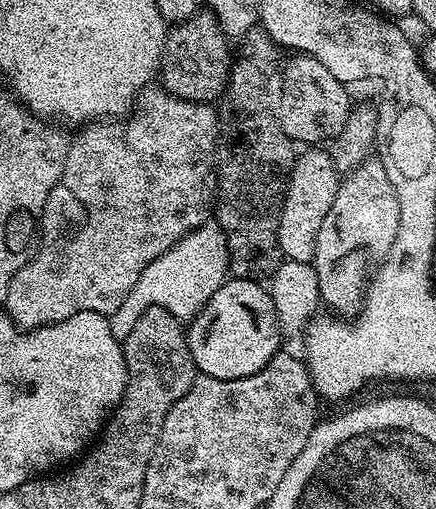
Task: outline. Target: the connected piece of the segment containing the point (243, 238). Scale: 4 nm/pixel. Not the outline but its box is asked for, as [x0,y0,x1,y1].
[213,27,297,279]

